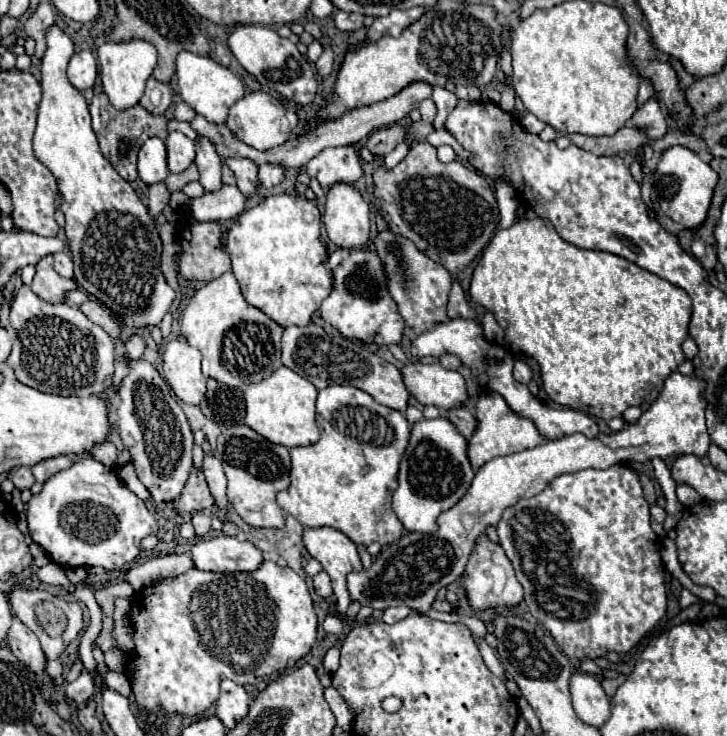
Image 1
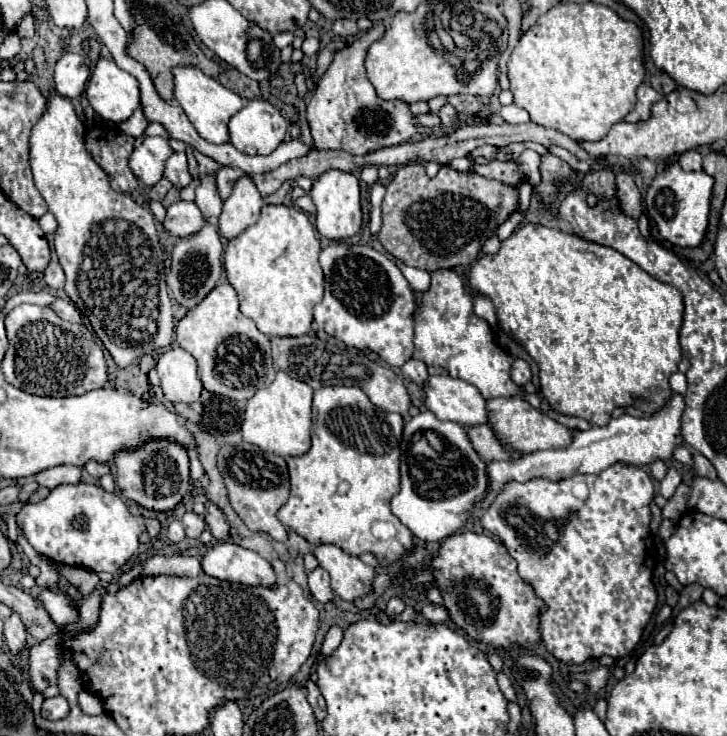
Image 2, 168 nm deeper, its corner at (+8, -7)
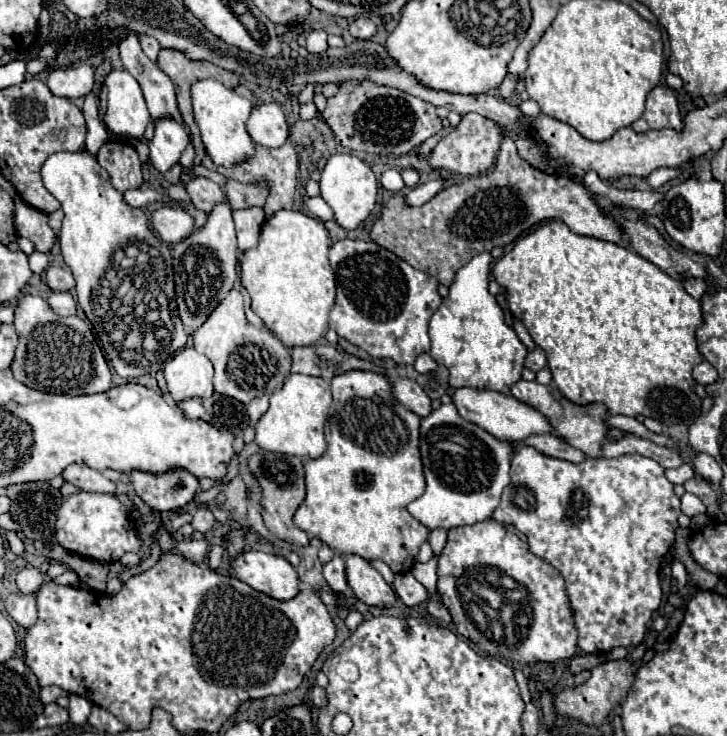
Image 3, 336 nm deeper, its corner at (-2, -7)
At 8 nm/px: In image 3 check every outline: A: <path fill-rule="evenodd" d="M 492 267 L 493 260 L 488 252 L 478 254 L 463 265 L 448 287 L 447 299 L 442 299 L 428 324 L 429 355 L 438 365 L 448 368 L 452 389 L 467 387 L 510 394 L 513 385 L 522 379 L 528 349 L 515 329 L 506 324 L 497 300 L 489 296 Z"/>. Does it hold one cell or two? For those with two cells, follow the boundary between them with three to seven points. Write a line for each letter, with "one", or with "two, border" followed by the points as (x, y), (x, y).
A: one

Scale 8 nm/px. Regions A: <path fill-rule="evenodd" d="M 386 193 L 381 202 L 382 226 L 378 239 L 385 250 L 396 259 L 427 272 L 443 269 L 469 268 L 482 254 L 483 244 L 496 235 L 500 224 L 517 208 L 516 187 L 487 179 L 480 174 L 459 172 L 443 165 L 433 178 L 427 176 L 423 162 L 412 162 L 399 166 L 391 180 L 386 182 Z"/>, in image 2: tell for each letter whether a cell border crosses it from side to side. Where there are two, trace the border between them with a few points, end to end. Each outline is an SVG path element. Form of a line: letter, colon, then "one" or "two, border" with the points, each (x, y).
A: one

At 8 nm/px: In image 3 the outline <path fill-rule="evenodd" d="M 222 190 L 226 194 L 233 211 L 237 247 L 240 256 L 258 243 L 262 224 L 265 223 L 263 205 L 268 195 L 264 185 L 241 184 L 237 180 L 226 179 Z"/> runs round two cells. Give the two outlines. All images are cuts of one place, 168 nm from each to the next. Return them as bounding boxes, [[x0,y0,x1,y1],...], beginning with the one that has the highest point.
[[222,179,268,211],[232,207,266,256]]

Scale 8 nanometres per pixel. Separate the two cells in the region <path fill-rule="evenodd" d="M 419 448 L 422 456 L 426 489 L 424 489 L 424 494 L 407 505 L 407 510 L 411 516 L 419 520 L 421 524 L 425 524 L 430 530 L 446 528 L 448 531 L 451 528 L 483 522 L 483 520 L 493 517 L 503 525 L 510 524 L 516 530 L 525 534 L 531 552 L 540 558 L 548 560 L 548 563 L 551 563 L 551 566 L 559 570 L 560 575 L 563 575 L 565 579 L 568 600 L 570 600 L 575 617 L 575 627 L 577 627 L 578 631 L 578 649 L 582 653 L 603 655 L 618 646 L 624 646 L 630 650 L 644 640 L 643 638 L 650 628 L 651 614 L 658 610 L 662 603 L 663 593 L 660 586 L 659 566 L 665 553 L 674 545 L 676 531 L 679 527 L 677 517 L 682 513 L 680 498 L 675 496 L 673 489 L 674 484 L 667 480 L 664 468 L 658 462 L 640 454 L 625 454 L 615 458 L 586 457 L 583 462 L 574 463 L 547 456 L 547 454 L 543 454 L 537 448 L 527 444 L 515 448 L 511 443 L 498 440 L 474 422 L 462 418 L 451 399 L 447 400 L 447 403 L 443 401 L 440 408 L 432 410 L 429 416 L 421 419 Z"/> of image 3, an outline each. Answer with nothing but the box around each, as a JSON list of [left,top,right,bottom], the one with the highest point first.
[[407,399,515,531],[492,444,682,655]]

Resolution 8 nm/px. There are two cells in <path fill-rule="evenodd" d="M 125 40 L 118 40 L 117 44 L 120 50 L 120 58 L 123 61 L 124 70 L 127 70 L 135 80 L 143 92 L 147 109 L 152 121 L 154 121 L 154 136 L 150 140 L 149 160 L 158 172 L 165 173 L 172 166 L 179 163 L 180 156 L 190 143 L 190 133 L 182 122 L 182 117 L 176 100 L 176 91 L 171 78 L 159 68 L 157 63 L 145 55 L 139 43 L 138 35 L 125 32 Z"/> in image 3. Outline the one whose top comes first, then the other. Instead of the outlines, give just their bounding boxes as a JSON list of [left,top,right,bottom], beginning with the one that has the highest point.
[[118,32,182,121],[149,117,190,173]]

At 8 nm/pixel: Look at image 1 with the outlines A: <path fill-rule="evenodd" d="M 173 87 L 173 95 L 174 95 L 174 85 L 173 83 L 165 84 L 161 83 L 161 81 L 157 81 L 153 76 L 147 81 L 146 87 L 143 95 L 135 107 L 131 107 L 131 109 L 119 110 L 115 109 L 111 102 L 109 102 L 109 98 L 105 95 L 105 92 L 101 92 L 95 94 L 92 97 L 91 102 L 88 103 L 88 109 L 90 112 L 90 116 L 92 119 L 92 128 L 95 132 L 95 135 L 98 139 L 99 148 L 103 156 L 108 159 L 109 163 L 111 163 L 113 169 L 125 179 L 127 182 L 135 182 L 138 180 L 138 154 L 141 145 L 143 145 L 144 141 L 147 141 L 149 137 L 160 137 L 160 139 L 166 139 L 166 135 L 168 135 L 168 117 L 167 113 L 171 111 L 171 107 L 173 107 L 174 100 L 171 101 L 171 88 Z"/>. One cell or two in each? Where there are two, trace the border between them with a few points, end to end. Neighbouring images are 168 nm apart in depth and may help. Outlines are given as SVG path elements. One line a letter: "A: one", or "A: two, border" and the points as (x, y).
A: two, border (138, 105), (140, 104), (154, 115), (166, 115)

